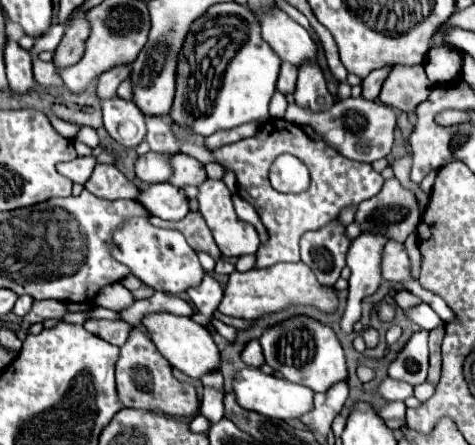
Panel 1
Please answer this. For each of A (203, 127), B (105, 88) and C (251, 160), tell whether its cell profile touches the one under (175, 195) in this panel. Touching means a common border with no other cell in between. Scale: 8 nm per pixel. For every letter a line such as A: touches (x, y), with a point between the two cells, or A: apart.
A: apart
B: apart
C: apart

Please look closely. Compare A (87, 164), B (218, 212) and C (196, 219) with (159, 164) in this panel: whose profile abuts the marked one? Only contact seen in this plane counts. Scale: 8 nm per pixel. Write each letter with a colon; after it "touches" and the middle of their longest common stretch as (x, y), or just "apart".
A: apart
B: apart
C: apart

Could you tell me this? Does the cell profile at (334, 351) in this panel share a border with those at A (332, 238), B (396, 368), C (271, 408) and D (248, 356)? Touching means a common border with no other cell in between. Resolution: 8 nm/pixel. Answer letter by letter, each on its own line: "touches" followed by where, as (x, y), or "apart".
A: apart
B: apart
C: touches (299, 383)
D: touches (261, 351)

